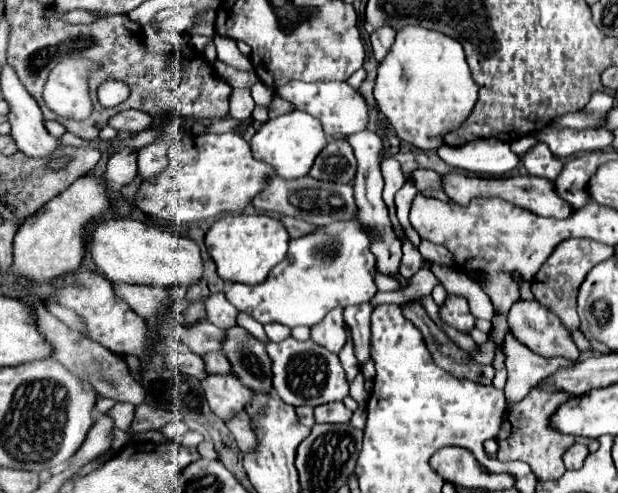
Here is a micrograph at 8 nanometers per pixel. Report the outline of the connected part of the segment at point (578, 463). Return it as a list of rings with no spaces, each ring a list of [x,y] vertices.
[[[573,444],[565,454],[563,454],[563,462],[565,462],[565,468],[567,470],[579,470],[587,458],[589,450],[585,444]]]

